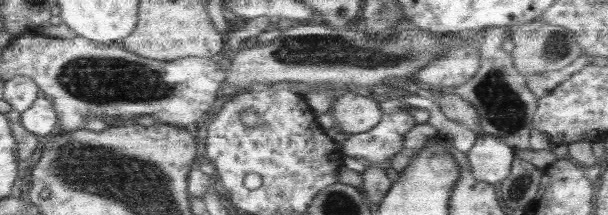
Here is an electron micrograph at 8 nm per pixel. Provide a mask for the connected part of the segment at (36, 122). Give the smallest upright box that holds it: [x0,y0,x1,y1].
[18,98,57,136]

